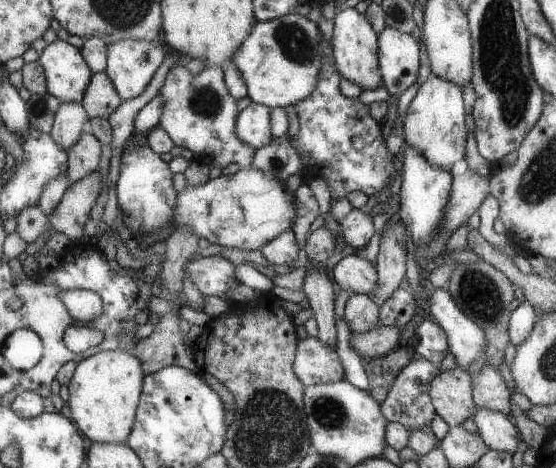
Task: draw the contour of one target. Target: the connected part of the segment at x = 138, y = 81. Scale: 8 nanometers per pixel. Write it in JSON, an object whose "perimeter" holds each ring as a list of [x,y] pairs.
{"perimeter":[[[118,39],[115,43],[106,44],[107,59],[104,69],[105,75],[110,77],[115,91],[121,97],[121,101],[137,97],[149,85],[155,70],[162,65],[166,57],[165,49],[159,40],[145,41],[134,39]]]}

